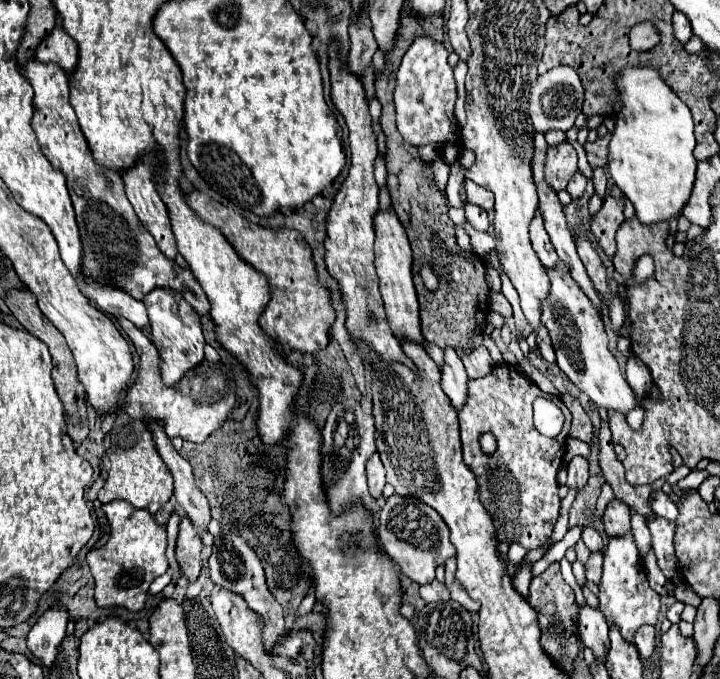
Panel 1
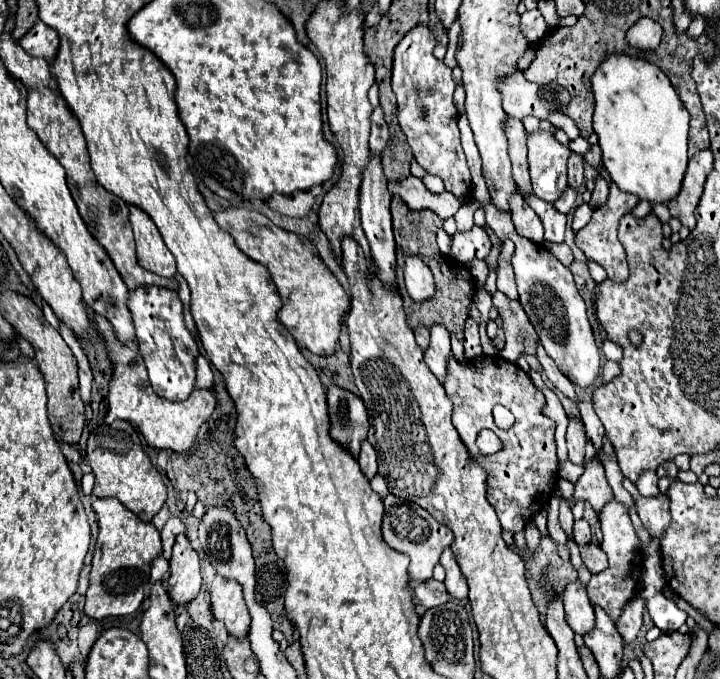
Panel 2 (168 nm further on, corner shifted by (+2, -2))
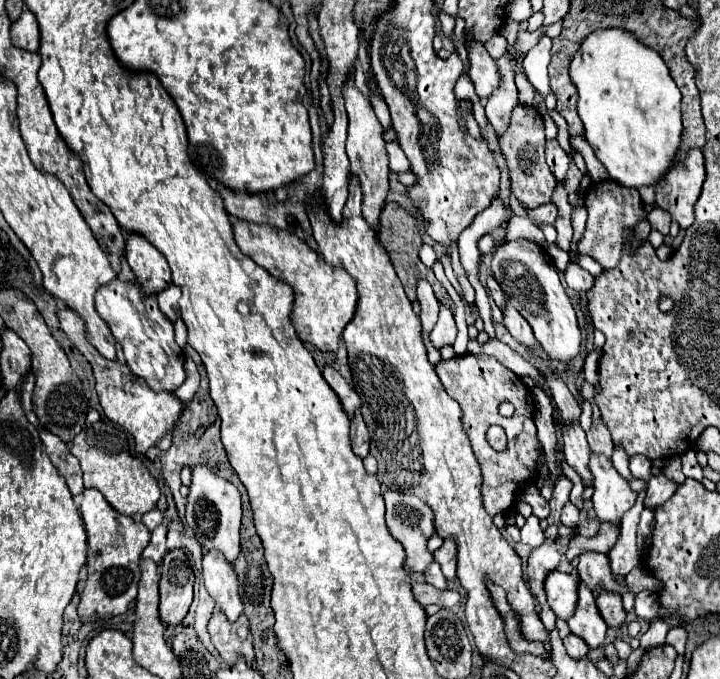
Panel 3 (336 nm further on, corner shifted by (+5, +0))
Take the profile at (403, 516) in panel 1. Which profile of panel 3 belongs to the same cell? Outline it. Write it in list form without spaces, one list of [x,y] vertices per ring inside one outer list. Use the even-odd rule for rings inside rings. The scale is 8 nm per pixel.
[[[385,490],[385,506],[387,506],[387,528],[391,532],[391,536],[401,542],[401,546],[407,552],[407,568],[411,572],[425,572],[425,568],[433,562],[433,554],[427,550],[427,540],[435,534],[435,526],[433,526],[433,512],[431,508],[421,502],[417,496],[413,494],[403,494],[403,492],[393,492],[393,490]]]

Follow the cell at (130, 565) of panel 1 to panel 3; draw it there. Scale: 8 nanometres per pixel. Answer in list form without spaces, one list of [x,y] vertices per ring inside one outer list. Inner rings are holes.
[[[85,490],[85,500],[81,504],[81,518],[85,522],[87,538],[89,538],[89,556],[87,570],[89,578],[85,590],[81,592],[79,602],[79,618],[83,622],[107,620],[117,614],[123,614],[129,608],[129,602],[137,596],[137,586],[141,578],[141,552],[149,544],[149,530],[143,522],[135,522],[133,518],[117,512],[99,490]]]

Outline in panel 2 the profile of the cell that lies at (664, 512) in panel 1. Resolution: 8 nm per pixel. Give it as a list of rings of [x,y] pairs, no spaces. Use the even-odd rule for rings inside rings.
[[[642,472],[640,478],[636,480],[636,488],[642,496],[656,496],[660,492],[656,472]]]

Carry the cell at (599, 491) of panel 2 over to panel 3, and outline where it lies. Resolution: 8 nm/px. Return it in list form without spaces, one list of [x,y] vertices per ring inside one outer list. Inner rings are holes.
[[[561,422],[561,428],[563,428],[563,440],[565,440],[565,446],[563,446],[565,460],[575,468],[575,472],[583,478],[583,482],[587,486],[593,486],[593,474],[589,472],[591,448],[589,448],[589,442],[585,438],[585,432],[581,430],[579,424],[565,428]]]

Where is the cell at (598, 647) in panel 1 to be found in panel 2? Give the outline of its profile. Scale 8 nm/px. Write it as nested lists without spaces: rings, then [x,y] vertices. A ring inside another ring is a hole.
[[[574,580],[564,588],[564,594],[562,594],[566,622],[574,632],[580,632],[580,634],[590,632],[594,626],[594,608],[592,608],[584,588],[586,586],[580,580]]]

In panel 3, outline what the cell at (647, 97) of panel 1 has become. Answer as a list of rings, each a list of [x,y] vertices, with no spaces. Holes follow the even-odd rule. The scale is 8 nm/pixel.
[[[609,28],[593,32],[585,38],[569,66],[569,74],[579,92],[577,110],[585,124],[585,138],[599,162],[607,168],[611,180],[629,188],[655,186],[675,164],[683,134],[681,92],[669,76],[669,68],[663,58],[655,50],[641,46],[641,42],[637,42],[637,38],[633,38],[627,30]]]

